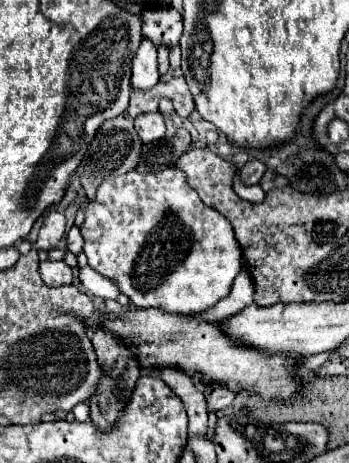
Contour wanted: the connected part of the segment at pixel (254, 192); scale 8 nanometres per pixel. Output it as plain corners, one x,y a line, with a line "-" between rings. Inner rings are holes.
236,173
236,177
234,177
234,191
236,191
242,199
248,199
248,201
252,201
252,203
262,203
262,199
264,199
262,187
260,187
260,185
252,185
252,187
242,185
238,173

